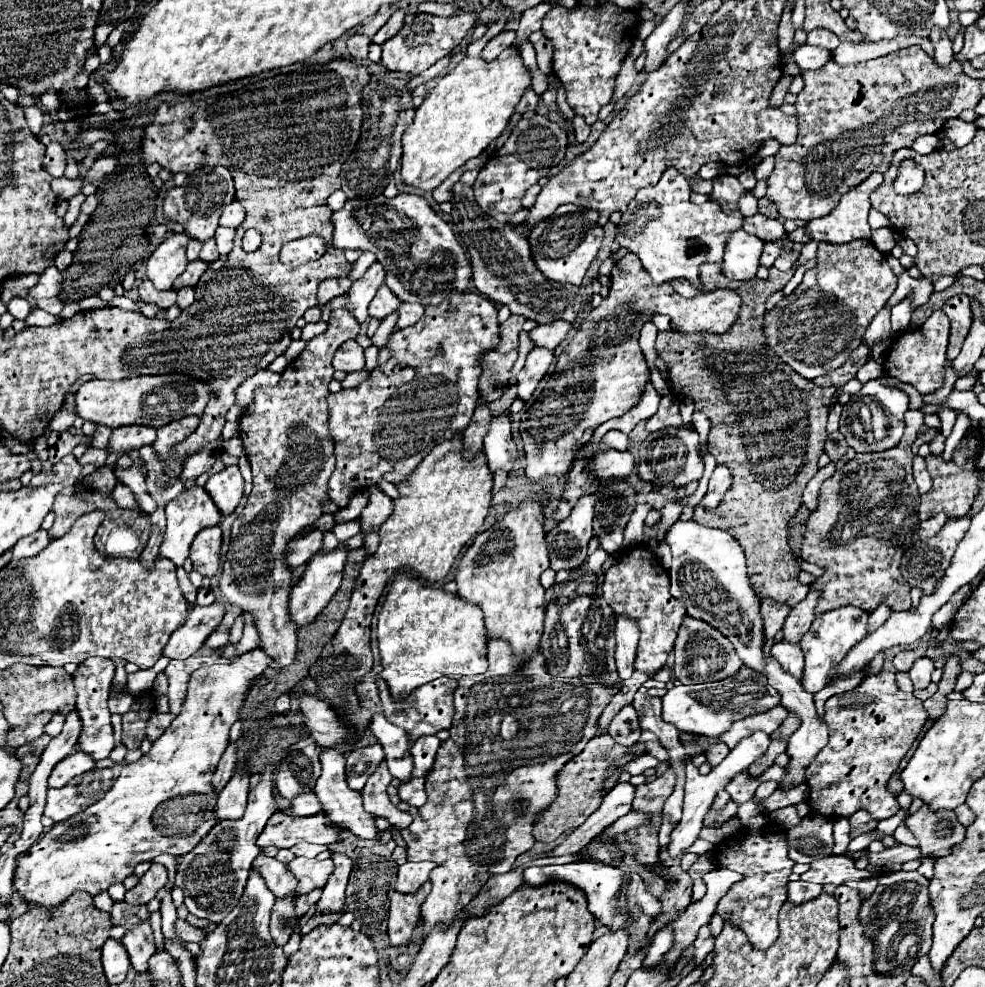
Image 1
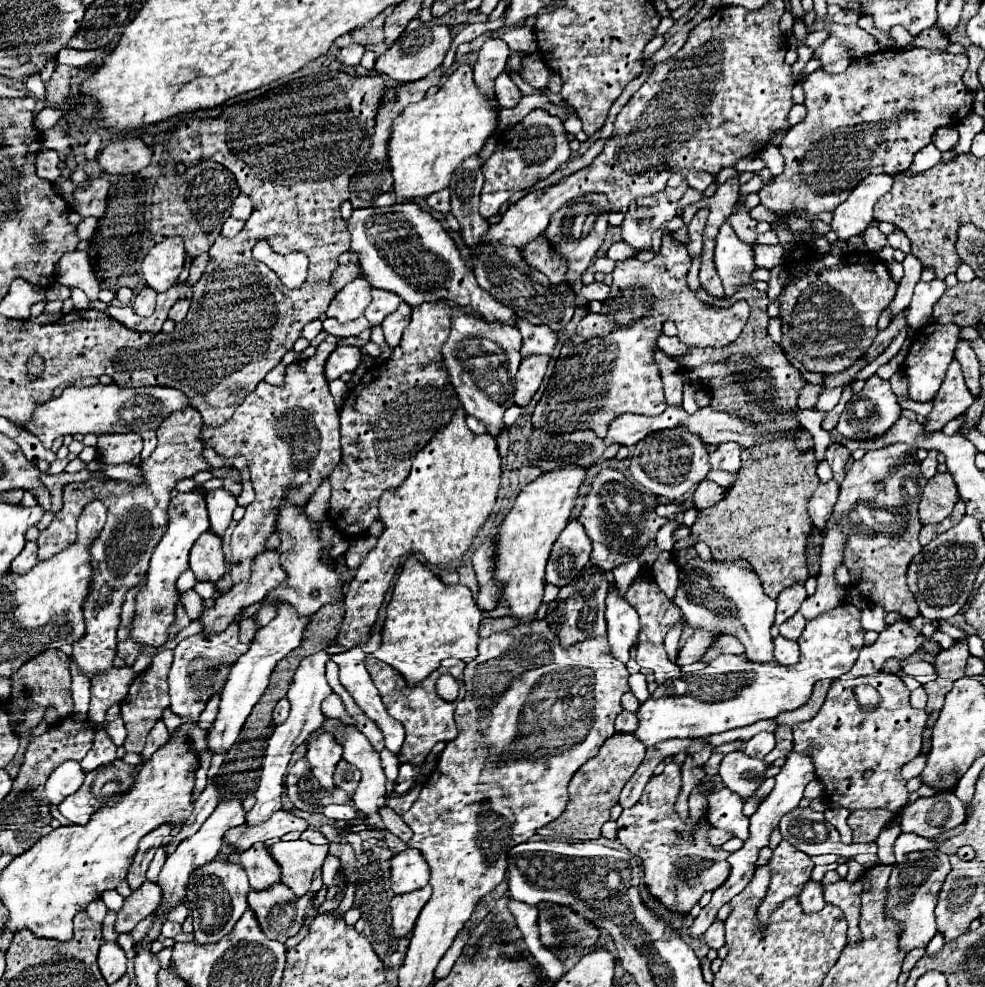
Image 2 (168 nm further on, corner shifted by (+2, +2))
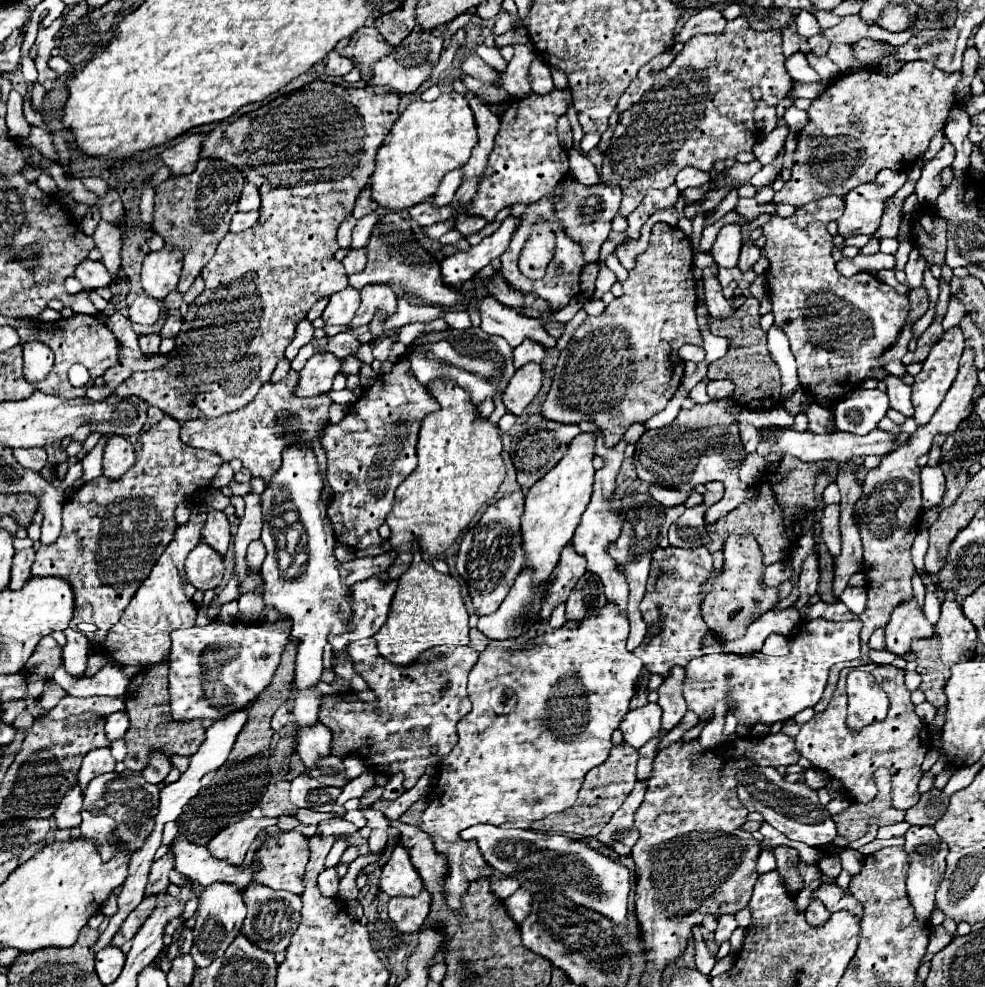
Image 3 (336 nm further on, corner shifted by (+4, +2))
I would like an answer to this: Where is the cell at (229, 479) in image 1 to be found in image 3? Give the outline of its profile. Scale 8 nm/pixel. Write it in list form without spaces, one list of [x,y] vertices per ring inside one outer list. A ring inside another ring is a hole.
[[[211,509],[207,513],[207,521],[203,525],[201,535],[203,535],[203,541],[207,545],[211,545],[219,555],[225,555],[227,553],[227,547],[229,547],[229,541],[231,541],[229,521],[227,521],[225,513]]]

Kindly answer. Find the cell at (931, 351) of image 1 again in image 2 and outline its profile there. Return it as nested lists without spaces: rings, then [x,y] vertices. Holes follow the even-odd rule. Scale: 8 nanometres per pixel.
[[[929,323],[923,329],[919,329],[919,335],[917,335],[917,339],[913,339],[911,349],[903,363],[903,371],[909,381],[909,397],[913,401],[929,401],[935,397],[935,393],[939,391],[939,387],[943,383],[945,371],[947,371],[949,363],[953,361],[953,351],[955,351],[957,339],[959,339],[959,327],[953,323],[947,323],[947,325]]]

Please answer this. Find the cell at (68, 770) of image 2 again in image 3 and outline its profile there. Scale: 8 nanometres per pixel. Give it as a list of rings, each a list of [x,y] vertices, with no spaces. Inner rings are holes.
[[[75,785],[61,801],[61,805],[55,809],[55,823],[59,829],[73,829],[81,825],[81,803],[83,795],[79,785]]]

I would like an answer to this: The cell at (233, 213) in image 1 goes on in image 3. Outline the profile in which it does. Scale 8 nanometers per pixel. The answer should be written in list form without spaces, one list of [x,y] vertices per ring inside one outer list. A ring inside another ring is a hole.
[[[247,183],[243,187],[243,195],[241,195],[241,201],[239,201],[239,211],[253,211],[253,209],[259,209],[261,205],[261,197],[259,197],[259,189],[251,183]]]

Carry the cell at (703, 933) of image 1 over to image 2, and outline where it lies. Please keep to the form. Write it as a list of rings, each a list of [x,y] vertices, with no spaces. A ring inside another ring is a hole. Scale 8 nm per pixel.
[[[715,921],[703,935],[705,943],[711,947],[711,949],[719,949],[725,945],[725,937],[723,937],[723,921]]]

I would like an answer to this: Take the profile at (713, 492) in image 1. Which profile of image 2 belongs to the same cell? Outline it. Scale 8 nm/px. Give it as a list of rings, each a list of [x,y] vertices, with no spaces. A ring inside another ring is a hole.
[[[723,443],[709,455],[713,469],[725,469],[729,473],[737,473],[741,467],[741,445],[737,443]]]

